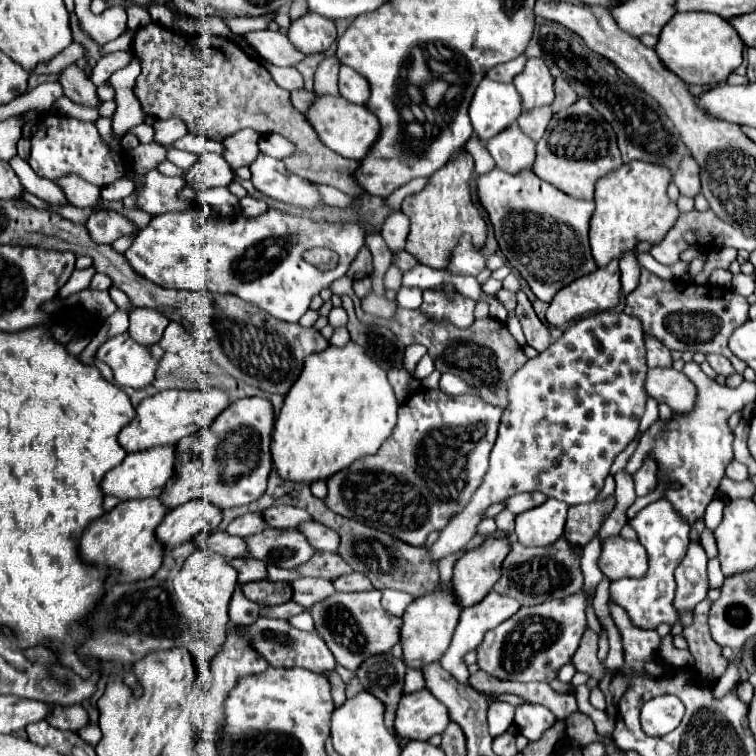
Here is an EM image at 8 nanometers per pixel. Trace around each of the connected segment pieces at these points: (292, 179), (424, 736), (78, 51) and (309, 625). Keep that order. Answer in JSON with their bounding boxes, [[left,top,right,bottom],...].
[[249,152,321,210],[395,690,451,740],[33,42,85,75],[289,612,315,634]]

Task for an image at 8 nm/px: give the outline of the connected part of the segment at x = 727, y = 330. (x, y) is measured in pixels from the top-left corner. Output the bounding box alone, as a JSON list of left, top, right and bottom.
[625,270,749,374]

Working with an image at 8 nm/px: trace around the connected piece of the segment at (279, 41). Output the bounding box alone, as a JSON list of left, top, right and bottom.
[243,28,305,66]

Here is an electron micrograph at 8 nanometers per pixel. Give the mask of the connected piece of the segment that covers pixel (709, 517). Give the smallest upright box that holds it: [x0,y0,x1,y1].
[705,498,723,530]

